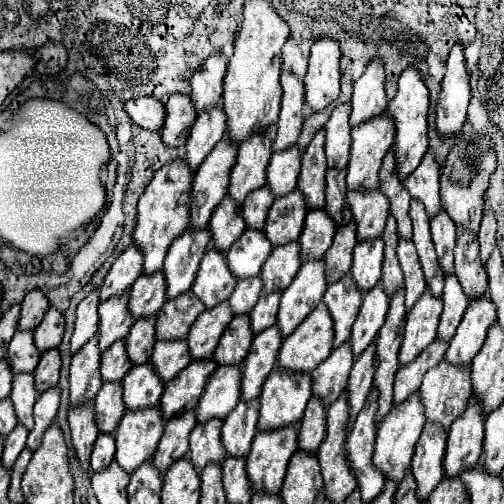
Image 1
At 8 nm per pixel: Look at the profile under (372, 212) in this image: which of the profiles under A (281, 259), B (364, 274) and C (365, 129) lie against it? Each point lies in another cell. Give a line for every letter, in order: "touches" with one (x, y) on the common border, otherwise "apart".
A: apart
B: touches (368, 240)
C: touches (364, 191)

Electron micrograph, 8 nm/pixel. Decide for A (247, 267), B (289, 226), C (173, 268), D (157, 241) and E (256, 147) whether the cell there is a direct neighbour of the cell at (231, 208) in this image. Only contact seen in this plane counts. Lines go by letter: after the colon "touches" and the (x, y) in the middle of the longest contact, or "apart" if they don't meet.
A: touches (235, 240)
B: apart
C: touches (209, 234)
D: apart
E: touches (232, 199)

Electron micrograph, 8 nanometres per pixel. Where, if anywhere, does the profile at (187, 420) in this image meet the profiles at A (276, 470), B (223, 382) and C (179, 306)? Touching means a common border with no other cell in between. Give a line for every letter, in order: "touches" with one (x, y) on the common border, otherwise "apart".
A: apart
B: touches (196, 415)
C: apart

